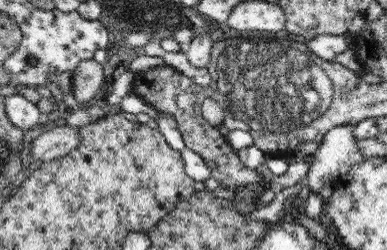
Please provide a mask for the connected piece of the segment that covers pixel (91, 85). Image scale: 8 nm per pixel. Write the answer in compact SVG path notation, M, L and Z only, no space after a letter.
M92 58L79 62L71 72L71 91L79 104L90 102L100 92L104 78L102 70L102 65Z

